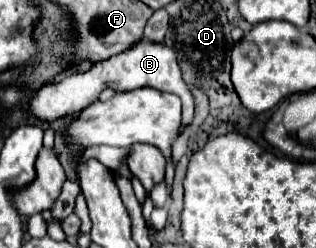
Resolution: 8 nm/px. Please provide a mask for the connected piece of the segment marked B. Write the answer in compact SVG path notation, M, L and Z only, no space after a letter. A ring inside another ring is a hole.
M142 38L138 42L138 46L132 46L130 50L124 50L118 56L110 56L106 60L100 60L100 62L92 64L92 68L88 72L68 76L58 84L44 86L44 88L36 90L34 96L32 96L32 104L30 104L30 114L36 116L42 122L52 122L54 118L60 118L64 114L80 112L86 106L90 106L100 96L100 92L108 86L114 88L116 92L128 92L128 90L136 90L136 88L142 88L142 86L156 88L160 92L172 92L172 94L180 96L180 100L182 100L182 108L184 108L182 126L192 122L194 96L192 96L190 88L186 86L186 82L182 80L180 66L176 62L174 50L170 50L168 46L162 46L162 44L150 44L146 38Z

